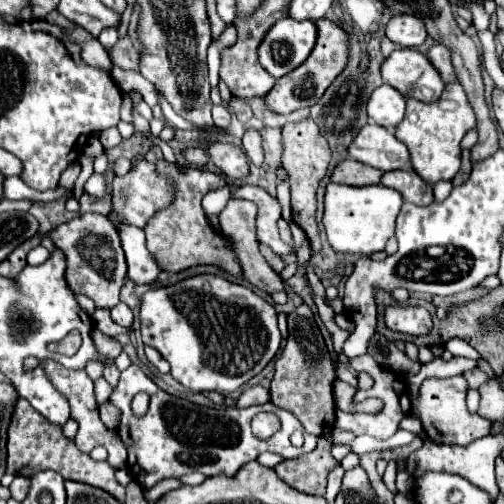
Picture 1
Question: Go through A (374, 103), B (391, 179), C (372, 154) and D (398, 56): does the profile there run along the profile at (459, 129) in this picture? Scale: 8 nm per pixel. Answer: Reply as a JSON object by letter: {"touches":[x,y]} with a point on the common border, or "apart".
{"A":{"touches":[403,116]},"B":{"touches":[420,175]},"C":{"touches":[405,145]},"D":{"touches":[428,102]}}

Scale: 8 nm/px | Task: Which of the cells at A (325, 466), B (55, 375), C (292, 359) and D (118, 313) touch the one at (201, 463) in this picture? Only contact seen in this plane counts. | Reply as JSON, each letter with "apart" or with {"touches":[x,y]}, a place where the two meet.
{"A":{"touches":[304,453]},"B":{"touches":[123,445]},"C":{"touches":[290,412]},"D":"apart"}

